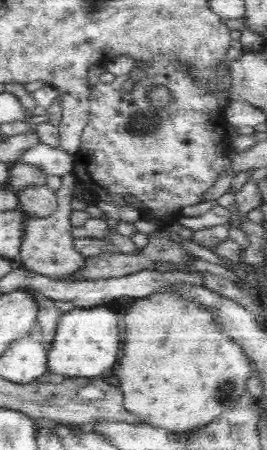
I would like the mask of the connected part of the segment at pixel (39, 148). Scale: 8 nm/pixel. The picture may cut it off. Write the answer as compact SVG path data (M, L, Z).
M45 143L32 145L19 156L17 162L31 164L47 177L62 176L73 170L73 156L69 152Z

